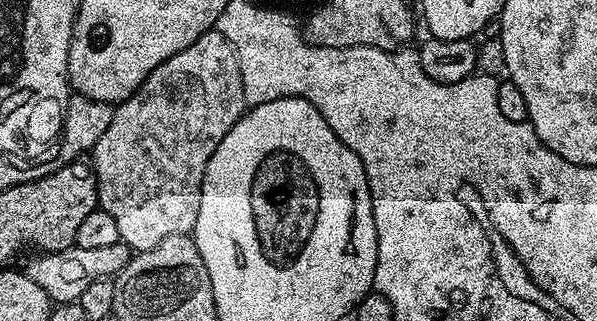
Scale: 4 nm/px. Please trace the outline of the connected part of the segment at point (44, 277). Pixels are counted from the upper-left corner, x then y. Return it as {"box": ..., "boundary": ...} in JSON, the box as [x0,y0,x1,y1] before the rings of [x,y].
{"box":[25,243,133,305],"boundary":[[[117,243],[113,246],[105,246],[97,250],[85,250],[74,246],[61,250],[60,252],[39,252],[31,261],[25,265],[25,271],[45,294],[56,305],[73,304],[85,294],[85,289],[92,282],[109,280],[125,270],[125,266],[131,261],[133,249],[125,243]]]}

